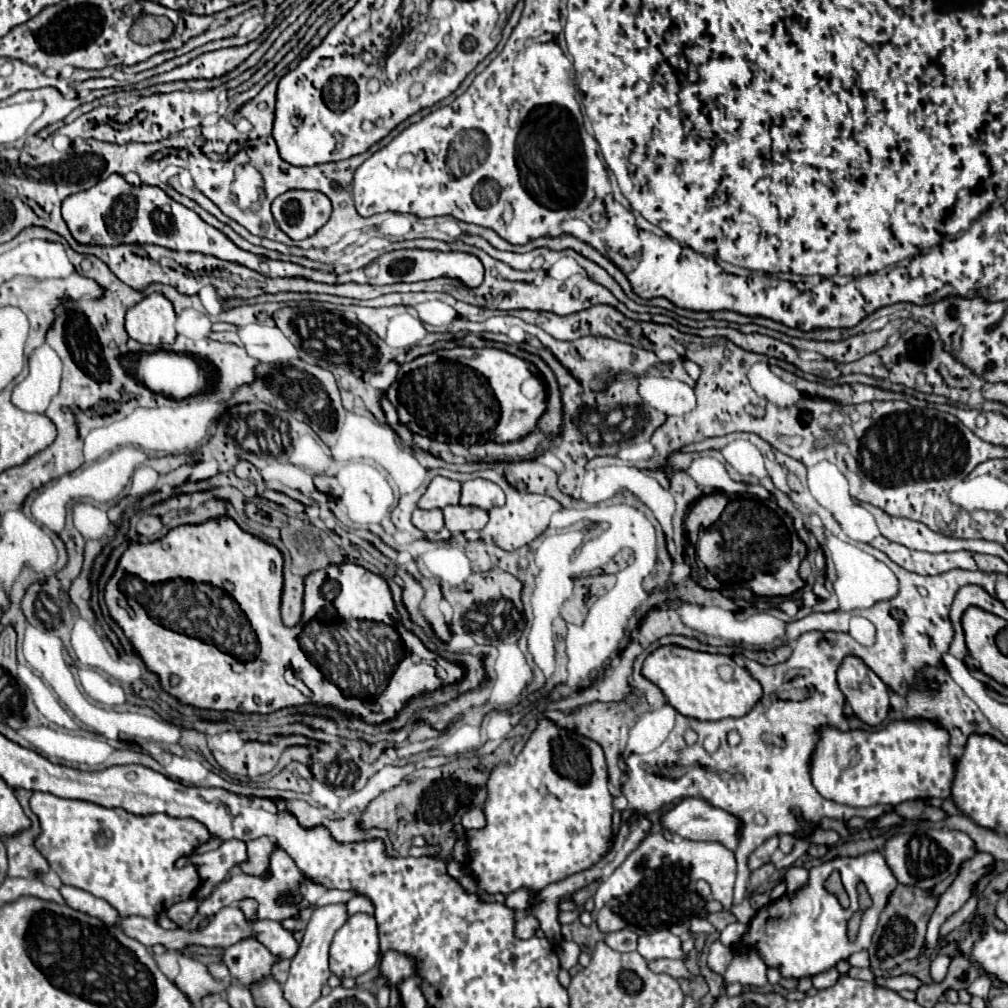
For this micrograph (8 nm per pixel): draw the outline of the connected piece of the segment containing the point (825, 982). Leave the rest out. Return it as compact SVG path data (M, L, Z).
M832 968L832 970L828 970L828 972L816 974L816 976L812 978L812 984L814 984L814 988L816 988L816 990L824 990L824 988L834 986L834 982L836 982L838 978L840 978L838 970L836 970L836 968Z

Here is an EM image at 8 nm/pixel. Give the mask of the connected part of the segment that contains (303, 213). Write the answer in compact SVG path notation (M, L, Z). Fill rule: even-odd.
M288 190L272 202L278 228L292 240L314 236L330 218L330 200L316 190Z

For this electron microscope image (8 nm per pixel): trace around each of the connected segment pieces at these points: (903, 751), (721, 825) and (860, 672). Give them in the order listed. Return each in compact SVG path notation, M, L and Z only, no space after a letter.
M892 722L884 730L848 730L822 728L822 738L812 754L812 784L816 790L838 804L846 806L898 806L906 800L948 798L954 780L954 762L948 756L948 732L934 722Z
M702 798L682 800L662 814L660 824L670 834L686 840L716 840L730 850L734 850L738 842L738 820Z
M844 658L838 670L838 686L866 726L878 726L888 716L888 688L860 658Z

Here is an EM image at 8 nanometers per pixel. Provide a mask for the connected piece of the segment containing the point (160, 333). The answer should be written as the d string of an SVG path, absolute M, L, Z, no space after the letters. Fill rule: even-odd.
M150 294L126 312L126 332L140 344L164 346L176 340L176 314L162 294Z

